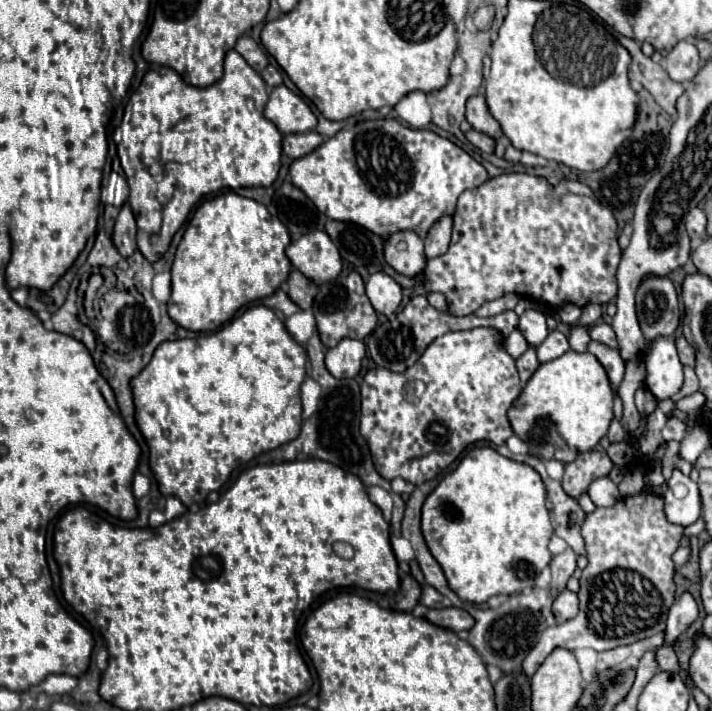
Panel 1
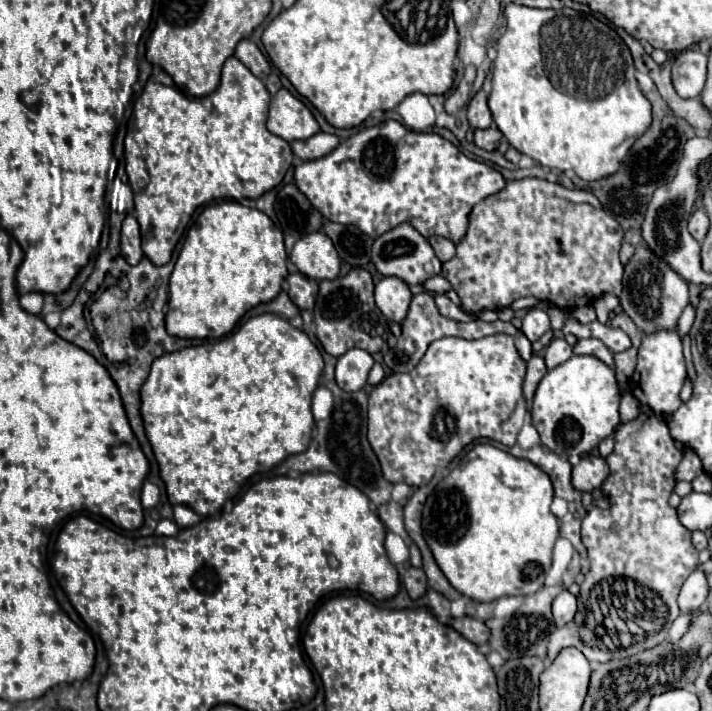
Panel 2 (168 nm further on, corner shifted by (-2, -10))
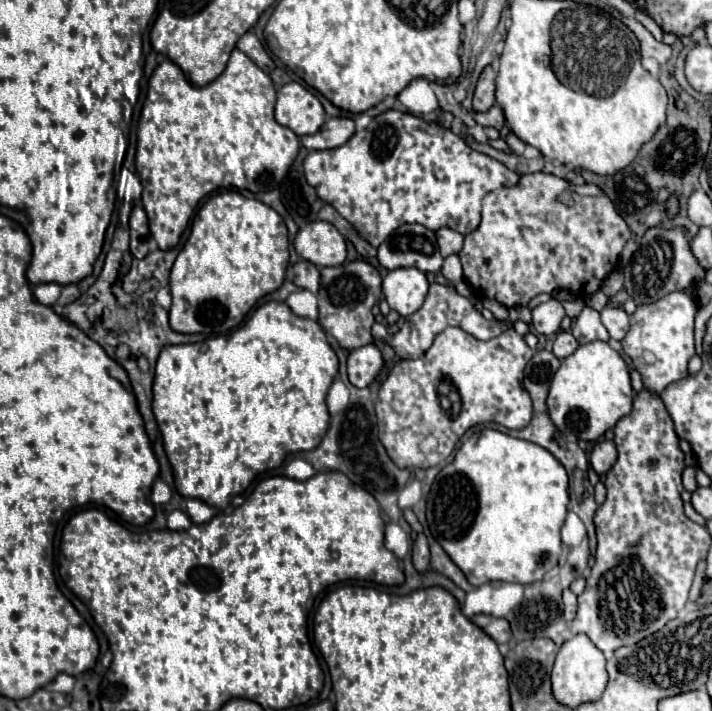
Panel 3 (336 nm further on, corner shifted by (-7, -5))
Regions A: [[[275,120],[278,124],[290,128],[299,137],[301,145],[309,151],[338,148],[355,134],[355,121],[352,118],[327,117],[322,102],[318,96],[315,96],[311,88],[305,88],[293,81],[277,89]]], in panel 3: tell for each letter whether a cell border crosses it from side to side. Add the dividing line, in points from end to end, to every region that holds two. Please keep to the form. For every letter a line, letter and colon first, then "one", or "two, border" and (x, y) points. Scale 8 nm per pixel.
A: two, border (327, 117), (314, 133), (299, 137)

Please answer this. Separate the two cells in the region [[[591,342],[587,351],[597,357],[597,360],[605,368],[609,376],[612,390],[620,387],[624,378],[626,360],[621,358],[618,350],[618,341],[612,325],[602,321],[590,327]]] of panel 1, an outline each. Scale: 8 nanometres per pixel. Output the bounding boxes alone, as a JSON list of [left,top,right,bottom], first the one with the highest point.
[[590,321,618,349],[587,340,626,390]]

